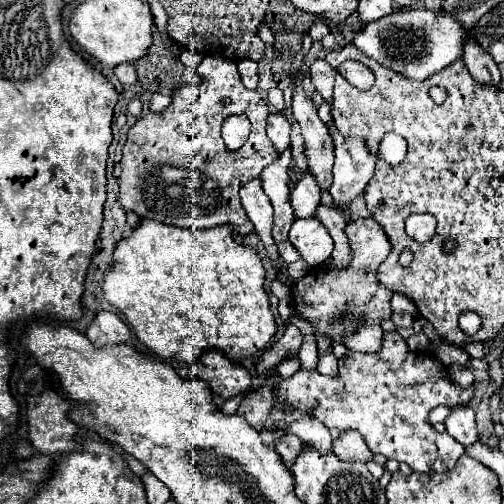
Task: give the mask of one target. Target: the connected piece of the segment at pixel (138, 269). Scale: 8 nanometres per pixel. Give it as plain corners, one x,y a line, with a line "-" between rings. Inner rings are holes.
140,220
134,234
118,242
114,268
106,274
102,288
104,298
124,312
138,340
152,354
194,362
192,376
212,388
214,404
222,408
228,398
246,394
252,384
250,372
234,360
258,354
276,334
264,280
260,256
250,246
236,244
230,226
190,230

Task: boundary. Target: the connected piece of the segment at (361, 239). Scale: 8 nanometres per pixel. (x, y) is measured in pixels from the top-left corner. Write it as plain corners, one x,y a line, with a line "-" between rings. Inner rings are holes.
358,218
356,222
350,222
346,226
346,236
352,244
352,266
348,270
332,270
328,266
318,266
318,268
312,268
310,274
306,278
302,278
294,290
292,290
292,300
294,300
294,310
298,314
302,314
306,320
310,320
310,324
316,328
316,336
330,336
334,342
340,342
342,336
348,336
352,334
352,328
354,328
354,320
358,318
366,318
374,324
380,324
382,318
390,318
390,300
392,300
392,292
388,288
384,288
378,278
376,278
376,270
378,266
386,260
386,256
390,254
392,250
392,244
384,232
384,228
374,220
374,218

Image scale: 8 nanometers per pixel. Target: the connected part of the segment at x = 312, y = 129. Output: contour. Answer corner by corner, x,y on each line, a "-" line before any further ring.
294,88
292,112
302,128
308,172
316,178
322,190
328,190
332,184
332,162
334,162
334,144
330,140
326,124
318,118
314,102
306,96
302,88

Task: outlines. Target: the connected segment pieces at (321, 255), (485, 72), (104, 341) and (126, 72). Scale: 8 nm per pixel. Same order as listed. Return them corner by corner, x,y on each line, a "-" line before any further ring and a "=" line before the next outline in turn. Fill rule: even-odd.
318,218
294,220
288,240
302,254
302,258
312,266
326,262
332,254
332,248
334,248
330,234
326,232
324,224
=
468,42
464,48
464,64
470,72
470,76
474,76
474,80
478,80
480,84
486,86
498,86
500,84
500,70
494,64
494,60
482,52
482,48
478,48
478,44
=
100,310
94,320
88,324
86,336
94,346
108,346
108,344
122,344
128,340
130,332
128,326
108,310
=
134,64
116,66
116,68
114,68
114,74
116,74
116,78
118,78
122,84
136,84
136,82
138,82
138,74
136,74
136,66
134,66

